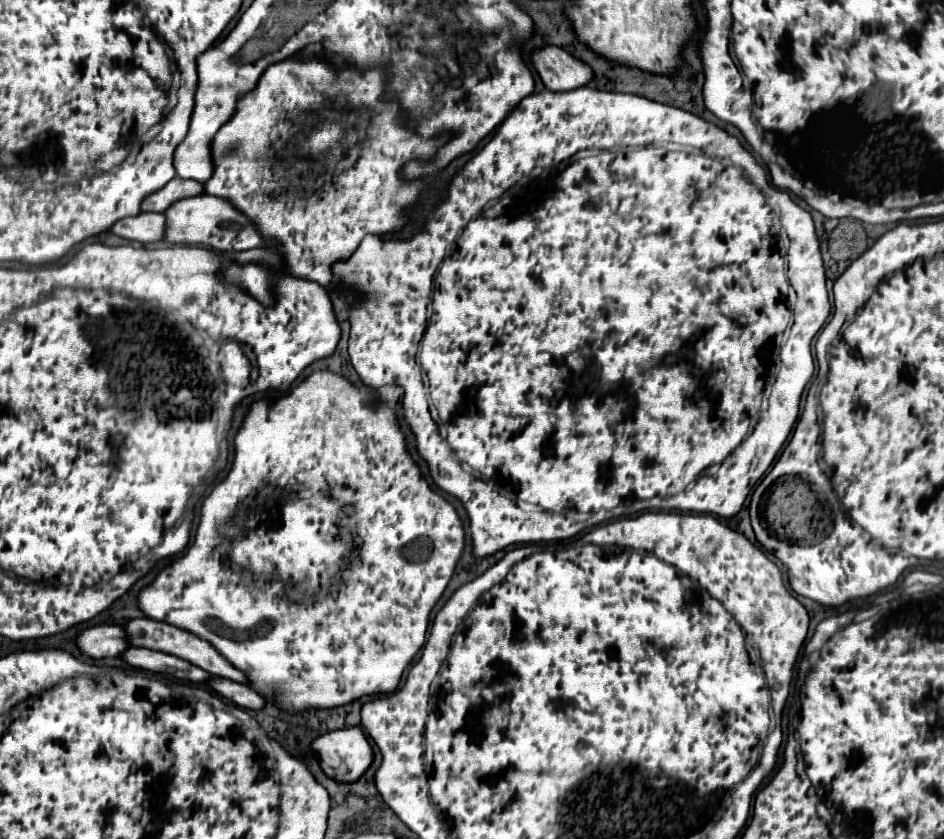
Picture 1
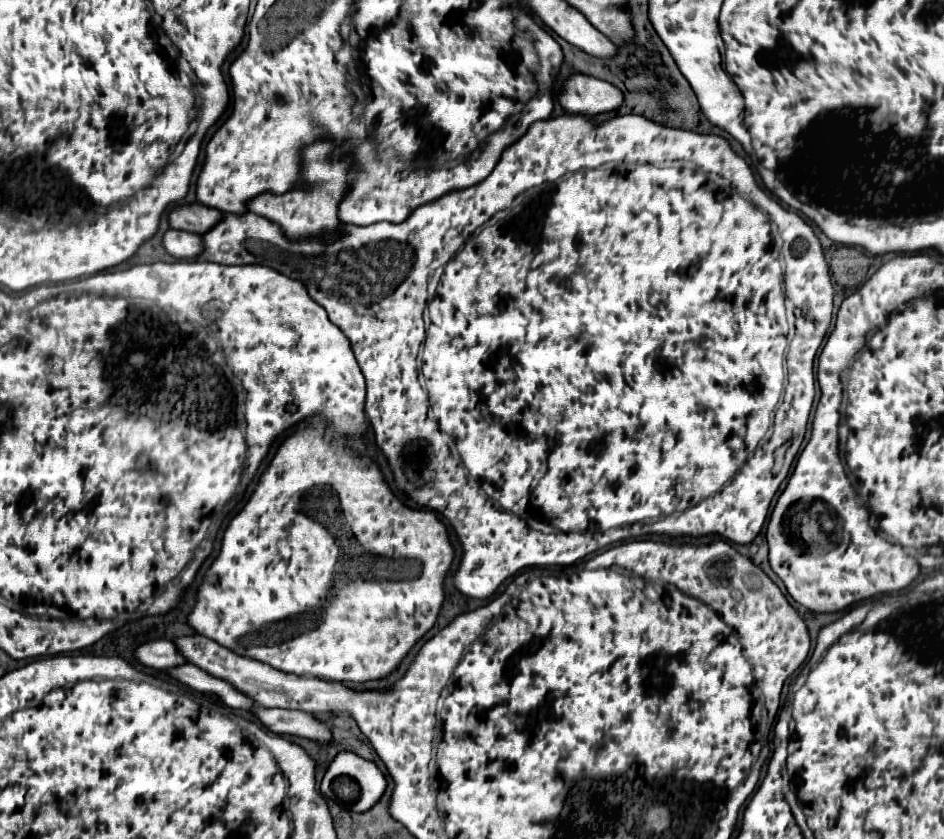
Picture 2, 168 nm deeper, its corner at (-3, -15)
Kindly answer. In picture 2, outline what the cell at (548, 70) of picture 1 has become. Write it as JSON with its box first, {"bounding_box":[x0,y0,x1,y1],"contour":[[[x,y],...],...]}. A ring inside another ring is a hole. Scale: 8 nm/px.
{"bounding_box":[558,74,624,116],"contour":[[[574,74],[566,80],[558,100],[564,110],[572,114],[598,116],[618,110],[624,102],[624,94],[610,82],[598,80],[594,76]]]}

